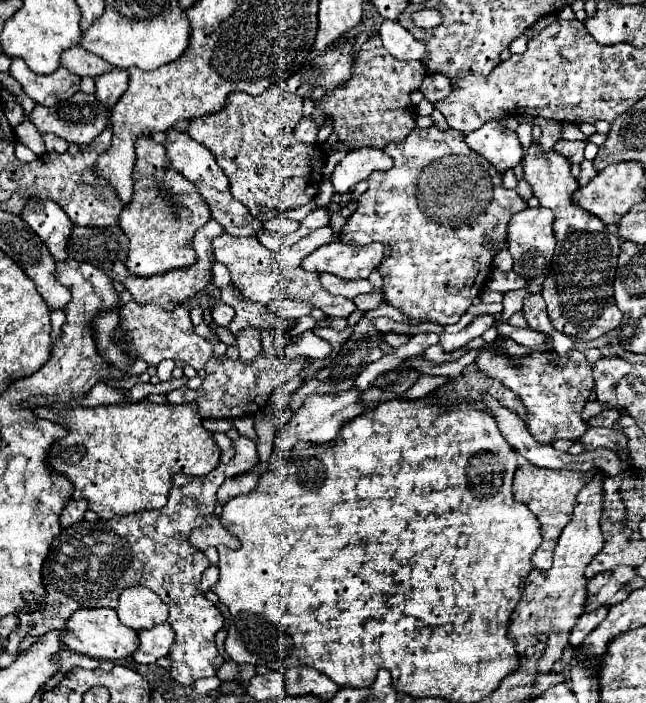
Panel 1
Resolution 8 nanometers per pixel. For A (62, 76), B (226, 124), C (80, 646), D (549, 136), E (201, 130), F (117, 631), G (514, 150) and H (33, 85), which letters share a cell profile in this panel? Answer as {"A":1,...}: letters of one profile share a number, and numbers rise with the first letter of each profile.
{"A":1,"B":2,"C":3,"D":4,"E":2,"F":3,"G":5,"H":1}

